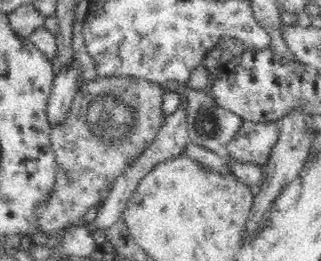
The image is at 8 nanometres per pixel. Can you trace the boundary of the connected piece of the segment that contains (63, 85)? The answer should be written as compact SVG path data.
M56 66L53 87L50 89L46 107L51 125L57 125L68 116L74 95L80 88L78 77L79 71L75 66L69 66L64 70Z

